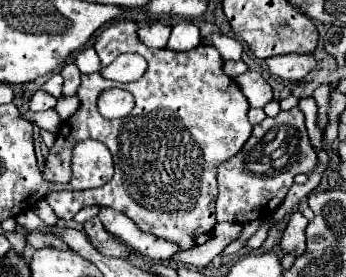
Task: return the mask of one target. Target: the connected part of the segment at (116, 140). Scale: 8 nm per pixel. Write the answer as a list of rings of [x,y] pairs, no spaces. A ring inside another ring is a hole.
[[[116,19],[112,21],[102,33],[98,35],[94,49],[100,57],[102,67],[110,65],[120,53],[140,53],[148,61],[146,75],[134,83],[116,83],[110,79],[104,79],[98,71],[90,75],[80,77],[80,87],[76,95],[80,97],[80,109],[72,115],[72,121],[66,119],[56,135],[56,143],[48,153],[46,167],[42,171],[42,177],[46,181],[58,181],[58,183],[68,183],[70,181],[70,159],[72,159],[72,149],[74,143],[84,141],[84,139],[98,139],[108,145],[110,153],[114,155],[114,165],[116,173],[112,181],[98,189],[88,189],[88,191],[60,191],[60,193],[48,193],[46,201],[58,215],[58,219],[70,221],[82,207],[88,205],[98,205],[98,207],[110,207],[126,217],[130,217],[142,231],[148,231],[156,237],[168,239],[178,243],[182,249],[192,249],[194,235],[200,233],[210,233],[216,225],[214,219],[214,203],[218,197],[218,187],[216,187],[216,167],[230,157],[234,157],[244,143],[250,139],[252,133],[252,123],[248,121],[248,101],[244,93],[240,91],[238,83],[230,79],[222,71],[222,57],[220,53],[210,47],[210,45],[198,45],[190,51],[176,53],[170,49],[150,49],[138,41],[138,23],[130,19]],[[108,87],[118,87],[124,91],[130,91],[134,97],[134,109],[130,111],[128,117],[124,119],[104,119],[98,113],[98,95],[106,91]]]

